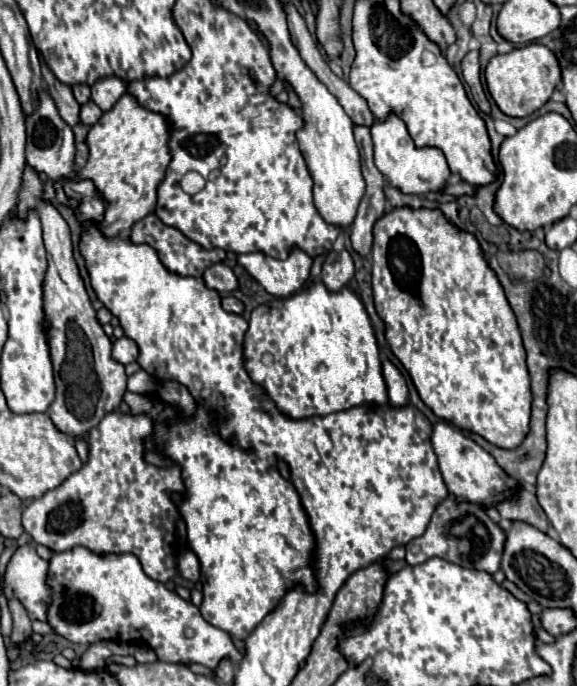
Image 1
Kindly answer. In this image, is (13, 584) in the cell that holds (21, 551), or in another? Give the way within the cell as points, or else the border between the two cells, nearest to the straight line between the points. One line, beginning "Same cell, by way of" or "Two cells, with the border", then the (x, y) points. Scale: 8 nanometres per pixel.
Same cell, by way of (23, 567)

